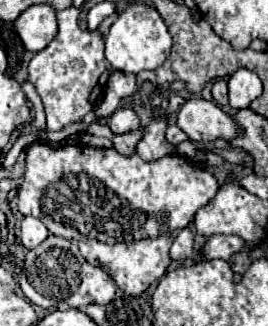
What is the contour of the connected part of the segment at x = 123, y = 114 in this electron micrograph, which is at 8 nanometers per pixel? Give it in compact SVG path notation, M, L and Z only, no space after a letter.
M117 109L111 117L111 123L109 123L111 131L117 133L117 135L123 135L123 133L131 133L131 131L137 131L141 129L141 123L139 123L139 117L135 111L131 109Z

